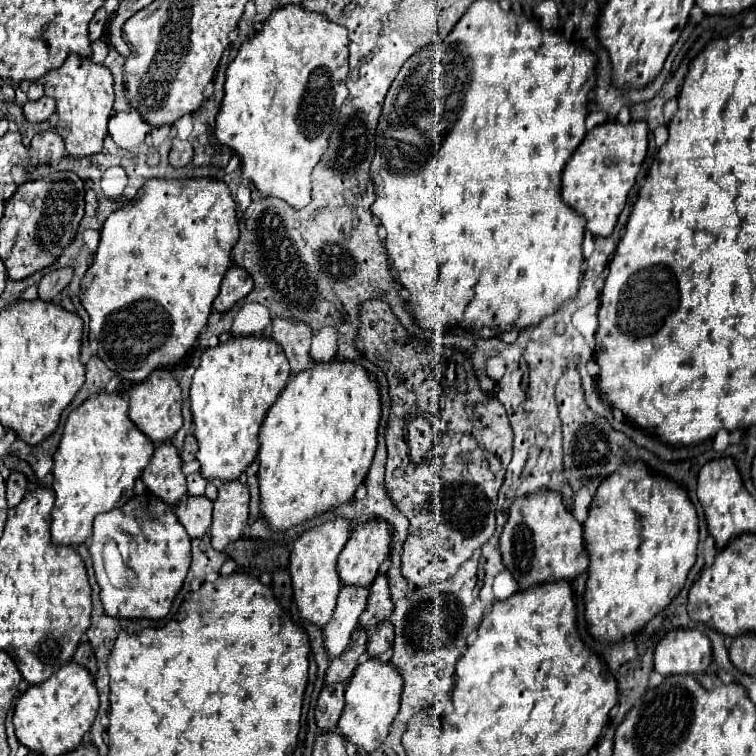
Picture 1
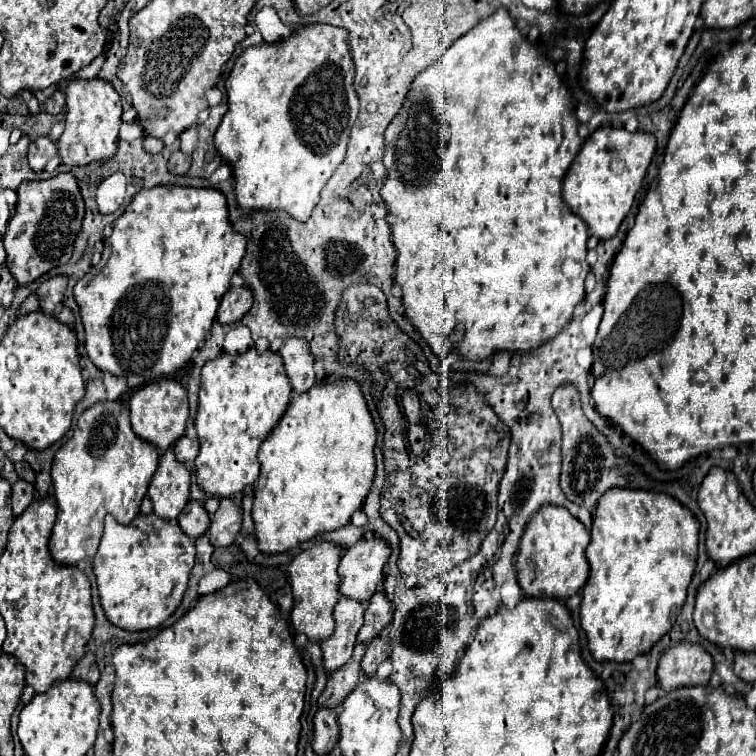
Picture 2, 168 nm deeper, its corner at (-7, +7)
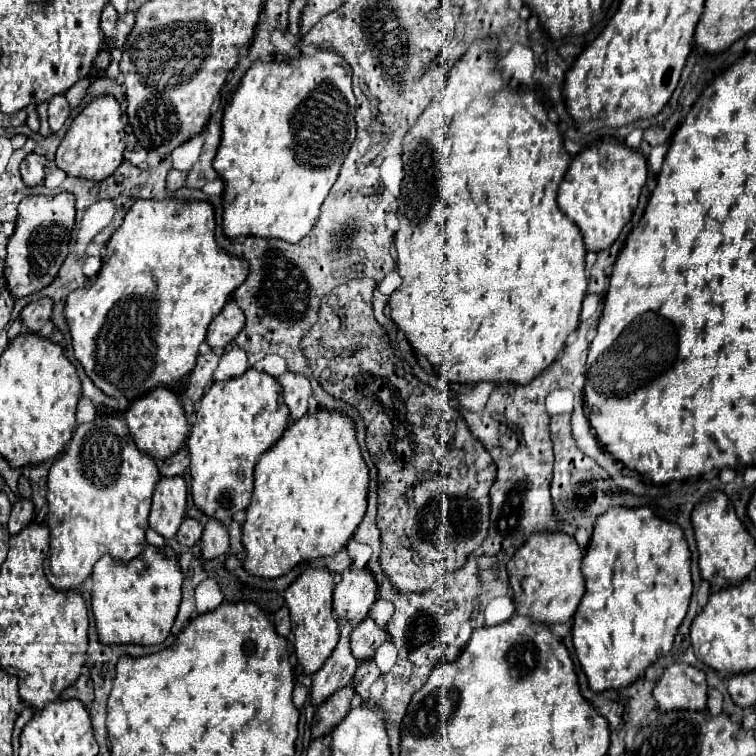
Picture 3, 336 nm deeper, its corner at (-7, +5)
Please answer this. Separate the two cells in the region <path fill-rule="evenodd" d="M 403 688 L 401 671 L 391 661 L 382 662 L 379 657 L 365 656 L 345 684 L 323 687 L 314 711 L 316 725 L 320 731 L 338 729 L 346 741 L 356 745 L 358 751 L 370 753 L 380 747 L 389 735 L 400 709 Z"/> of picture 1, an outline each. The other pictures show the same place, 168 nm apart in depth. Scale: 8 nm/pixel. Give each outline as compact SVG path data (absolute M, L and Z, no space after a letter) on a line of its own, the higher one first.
M365 656L345 685L345 709L337 722L338 732L346 741L355 744L358 751L370 753L386 740L399 712L404 688L401 671L391 661L382 662L379 657Z
M334 683L332 686L325 685L319 694L315 708L316 725L320 731L332 731L337 729L337 722L345 709L344 683Z

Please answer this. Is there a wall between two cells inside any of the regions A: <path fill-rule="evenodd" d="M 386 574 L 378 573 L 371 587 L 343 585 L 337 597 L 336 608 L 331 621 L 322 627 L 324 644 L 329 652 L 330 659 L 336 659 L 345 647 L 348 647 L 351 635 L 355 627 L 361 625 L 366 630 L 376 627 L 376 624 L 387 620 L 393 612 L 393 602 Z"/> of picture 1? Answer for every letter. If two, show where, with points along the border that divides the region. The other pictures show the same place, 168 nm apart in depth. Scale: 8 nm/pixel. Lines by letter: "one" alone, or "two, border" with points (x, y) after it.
A: two, border (369, 587), (366, 607), (358, 617), (358, 624)

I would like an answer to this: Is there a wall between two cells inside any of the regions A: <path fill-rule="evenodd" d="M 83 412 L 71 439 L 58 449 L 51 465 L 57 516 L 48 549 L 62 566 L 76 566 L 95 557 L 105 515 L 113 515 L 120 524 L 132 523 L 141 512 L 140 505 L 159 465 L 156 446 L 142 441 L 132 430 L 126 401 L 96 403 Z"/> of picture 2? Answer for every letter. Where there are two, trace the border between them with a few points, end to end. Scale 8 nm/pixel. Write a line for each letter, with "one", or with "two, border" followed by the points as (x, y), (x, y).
A: one

